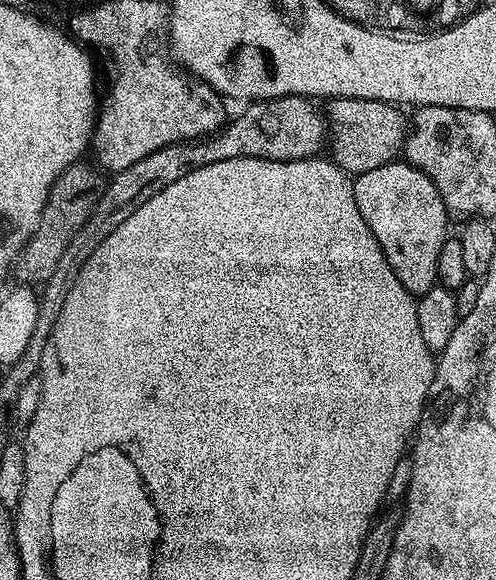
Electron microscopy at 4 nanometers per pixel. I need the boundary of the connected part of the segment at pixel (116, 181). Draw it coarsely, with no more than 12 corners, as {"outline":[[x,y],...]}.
{"outline":[[309,97],[252,101],[198,141],[166,145],[110,178],[72,232],[90,250],[149,186],[238,157],[304,161],[325,145]]}

